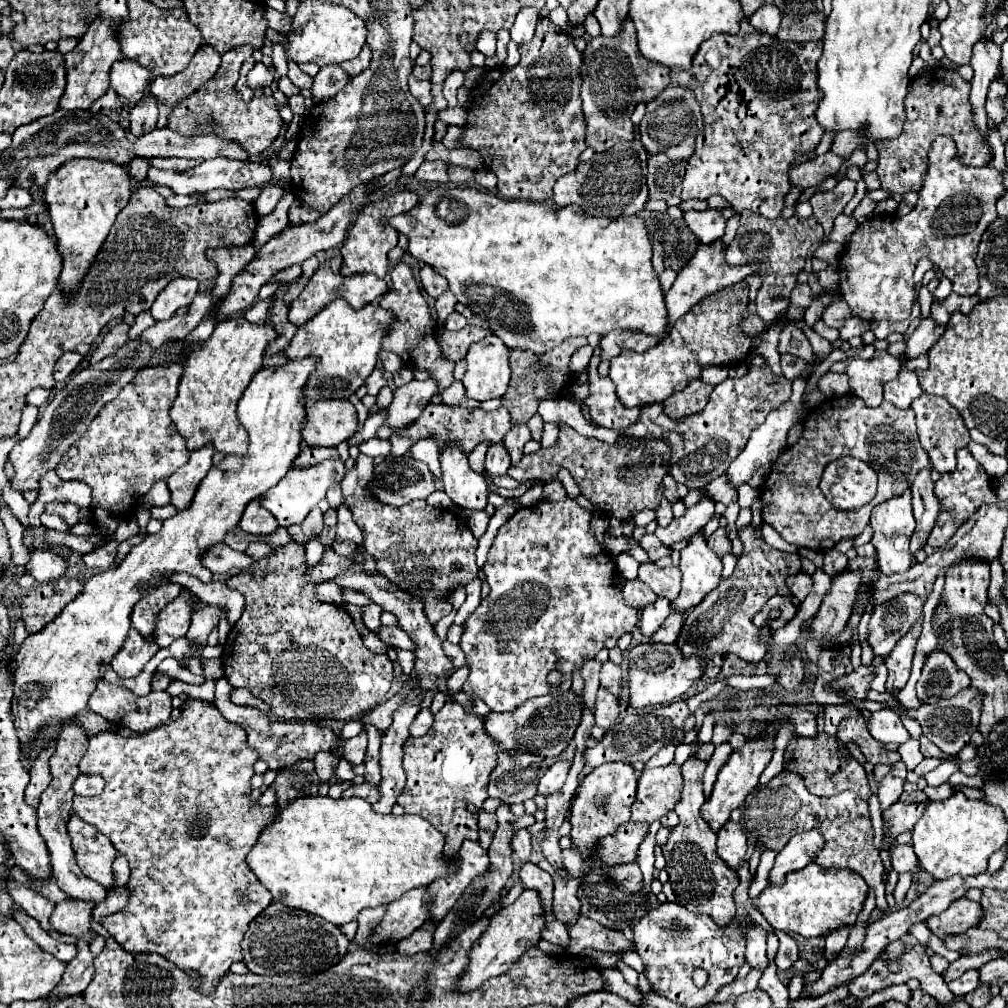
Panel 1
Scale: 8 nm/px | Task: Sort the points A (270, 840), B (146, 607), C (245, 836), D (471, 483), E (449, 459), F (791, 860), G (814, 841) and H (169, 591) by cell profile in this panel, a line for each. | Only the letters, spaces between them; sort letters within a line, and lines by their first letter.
A
B H
C
D E
F G

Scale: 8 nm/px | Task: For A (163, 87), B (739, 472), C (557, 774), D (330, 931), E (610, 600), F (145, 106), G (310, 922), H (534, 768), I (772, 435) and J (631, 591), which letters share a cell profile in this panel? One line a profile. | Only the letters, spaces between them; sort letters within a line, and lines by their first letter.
A
B I
C
D G
E
F
H
J

